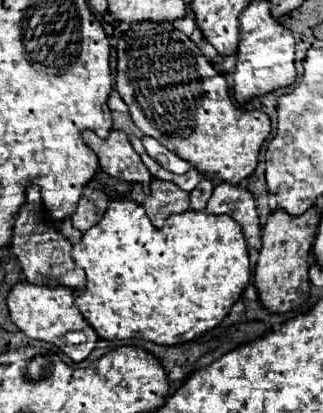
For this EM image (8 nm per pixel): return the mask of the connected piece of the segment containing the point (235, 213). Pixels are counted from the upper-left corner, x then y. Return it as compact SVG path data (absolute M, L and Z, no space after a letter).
M217 184L213 196L207 202L209 214L227 214L243 228L245 240L251 248L261 248L261 224L255 210L255 200L249 190L231 184Z

